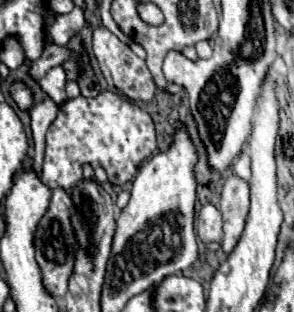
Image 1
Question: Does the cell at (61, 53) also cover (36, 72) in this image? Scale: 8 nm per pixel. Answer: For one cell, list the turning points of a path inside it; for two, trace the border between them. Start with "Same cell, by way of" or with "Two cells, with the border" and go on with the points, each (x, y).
Same cell, by way of (48, 62)

